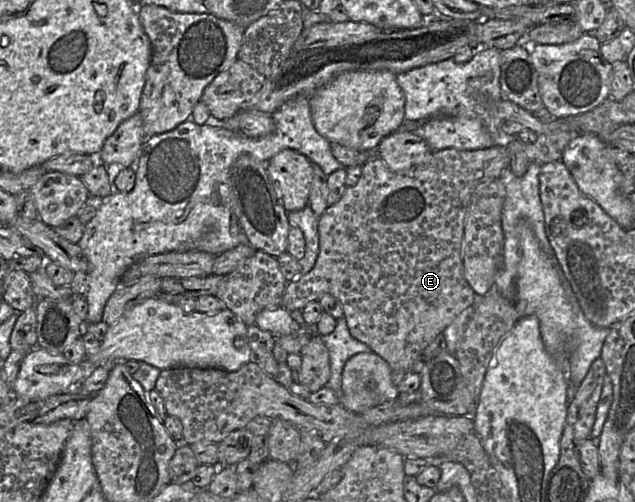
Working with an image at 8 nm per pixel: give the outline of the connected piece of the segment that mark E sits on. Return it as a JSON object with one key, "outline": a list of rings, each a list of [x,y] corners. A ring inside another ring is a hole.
{"outline":[[[554,131],[538,135],[534,143],[524,143],[514,138],[506,147],[494,145],[490,148],[480,150],[458,150],[453,148],[434,151],[430,158],[423,163],[401,172],[391,171],[383,159],[377,157],[375,152],[371,158],[362,166],[362,175],[355,186],[347,187],[342,198],[334,205],[328,206],[325,212],[318,217],[319,225],[319,254],[312,270],[305,275],[299,275],[295,280],[289,282],[281,299],[281,306],[287,311],[303,310],[310,302],[318,301],[322,295],[331,294],[338,299],[344,311],[349,331],[358,341],[370,347],[371,351],[381,356],[395,370],[406,373],[412,371],[415,361],[422,351],[452,323],[452,321],[466,308],[473,306],[476,294],[464,277],[462,249],[464,238],[464,224],[466,214],[474,193],[485,183],[500,177],[502,171],[510,166],[510,157],[519,151],[524,151],[530,162],[540,165],[561,161],[563,152],[567,145],[581,133],[576,131]]]}

